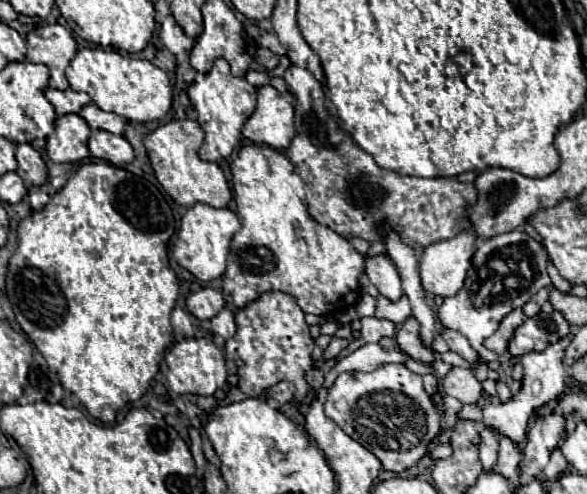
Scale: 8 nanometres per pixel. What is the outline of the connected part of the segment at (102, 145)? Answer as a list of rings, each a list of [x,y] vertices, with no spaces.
[[[106,130],[94,132],[88,140],[88,148],[94,158],[106,160],[114,166],[122,166],[122,164],[128,164],[134,160],[134,150],[132,150],[130,142],[124,136],[108,134]]]

